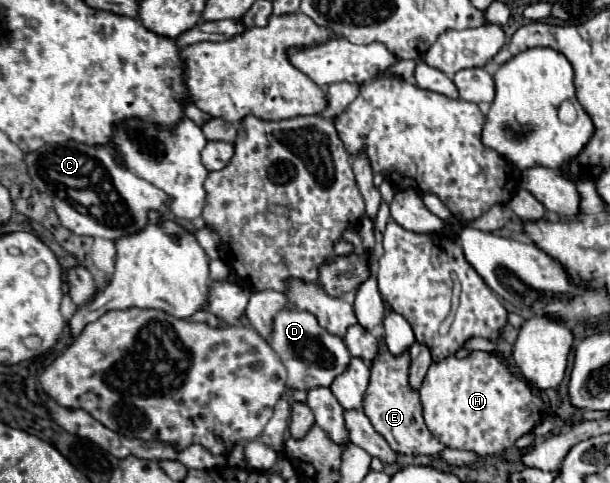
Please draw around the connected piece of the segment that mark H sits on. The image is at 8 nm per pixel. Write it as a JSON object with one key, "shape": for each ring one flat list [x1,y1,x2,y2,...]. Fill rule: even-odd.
{"shape":[[474,351,466,359,450,357,444,359,442,363,432,363,420,387,420,403,424,407,426,427,436,439,440,439,446,447,478,451,478,455,502,455,506,449,514,447,516,439,530,433,534,425,538,425,538,421,544,417,544,411,540,409,544,405,530,391,528,383,508,373,506,365,500,361,498,355,480,353,480,351]]}

